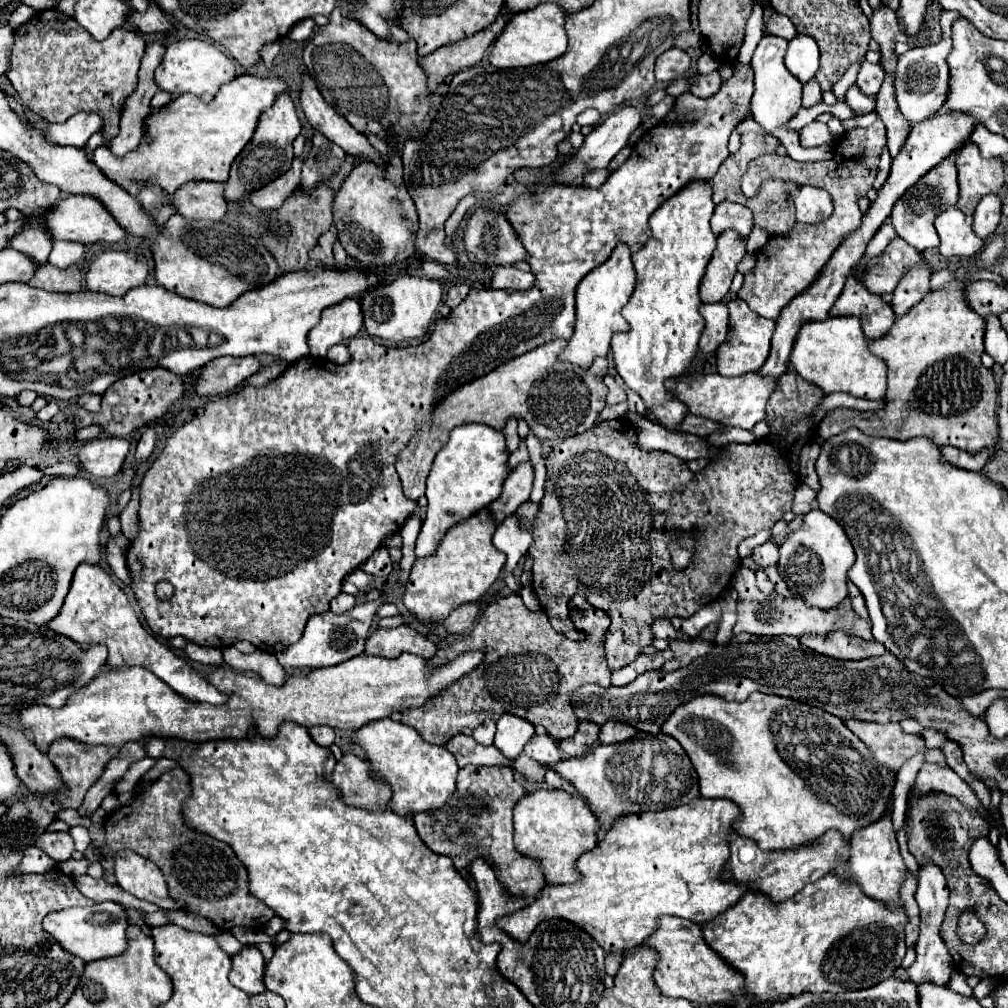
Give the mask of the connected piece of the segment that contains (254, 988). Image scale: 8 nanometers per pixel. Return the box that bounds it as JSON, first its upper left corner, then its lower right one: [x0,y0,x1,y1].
[230,945,264,995]

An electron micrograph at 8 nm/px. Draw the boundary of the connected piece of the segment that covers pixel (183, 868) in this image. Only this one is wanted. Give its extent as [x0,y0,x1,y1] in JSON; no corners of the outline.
[104,767,276,931]

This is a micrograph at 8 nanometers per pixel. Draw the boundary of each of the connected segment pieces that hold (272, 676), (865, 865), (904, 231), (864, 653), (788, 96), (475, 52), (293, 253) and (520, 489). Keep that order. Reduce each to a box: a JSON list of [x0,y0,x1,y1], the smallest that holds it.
[[222,645,286,685],[848,803,906,905],[890,155,958,251],[800,631,886,661],[750,35,802,133],[420,13,508,93],[264,155,354,275],[488,459,534,523]]

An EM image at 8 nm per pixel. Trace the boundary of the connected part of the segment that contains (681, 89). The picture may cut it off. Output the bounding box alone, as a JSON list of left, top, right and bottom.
[666,77,694,97]

